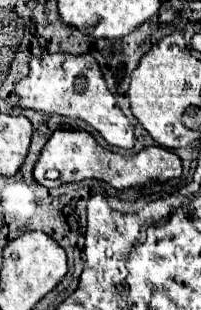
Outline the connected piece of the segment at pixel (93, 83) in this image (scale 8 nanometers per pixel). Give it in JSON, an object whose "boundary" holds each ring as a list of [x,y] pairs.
{"boundary":[[[44,53],[30,59],[30,73],[16,85],[16,95],[20,99],[18,107],[32,109],[50,115],[64,115],[70,119],[80,119],[92,125],[108,145],[122,149],[134,147],[134,131],[126,115],[116,105],[116,99],[108,91],[98,61],[94,57],[72,57],[66,53]]]}

